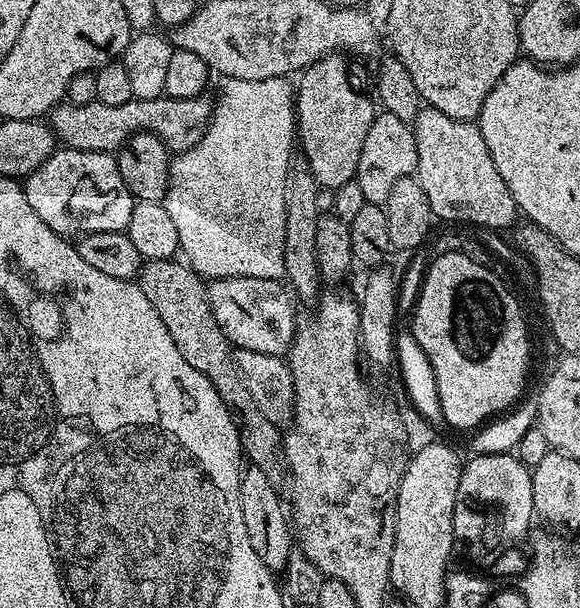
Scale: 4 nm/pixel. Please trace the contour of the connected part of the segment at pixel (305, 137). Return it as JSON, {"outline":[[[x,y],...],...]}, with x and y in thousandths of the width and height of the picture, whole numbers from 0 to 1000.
{"outline":[[[590,86],[564,89],[538,109],[521,117],[512,135],[509,184],[512,189],[512,234],[526,252],[526,262],[536,286],[552,308],[576,316],[588,303],[609,299],[616,283],[616,263],[622,263],[622,237],[629,237],[629,222],[636,219],[636,204],[643,204],[650,174],[638,160],[631,161],[605,133],[612,122],[605,117],[600,90]]]}

